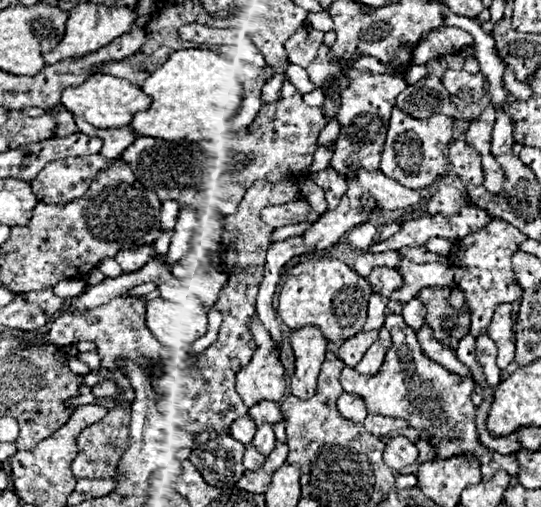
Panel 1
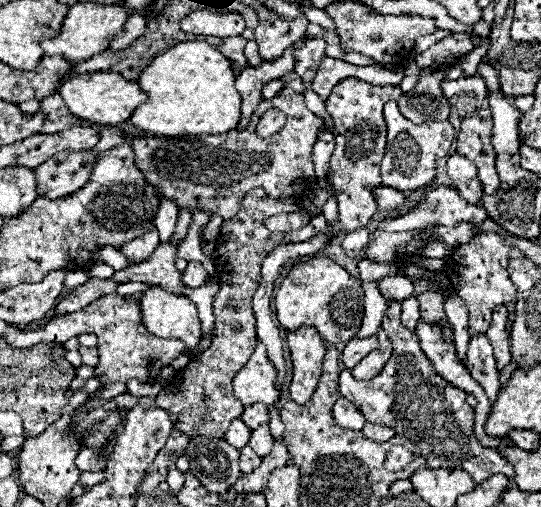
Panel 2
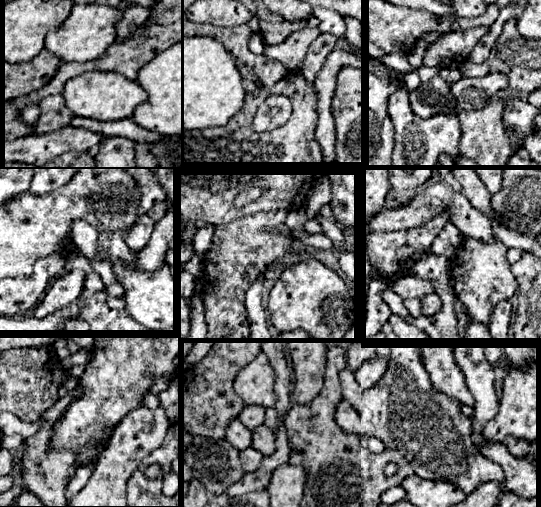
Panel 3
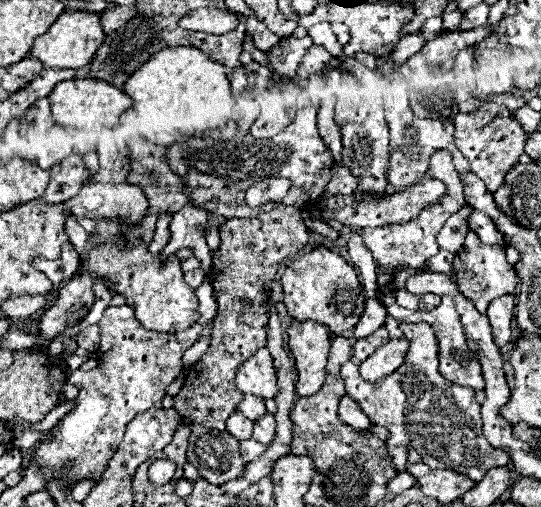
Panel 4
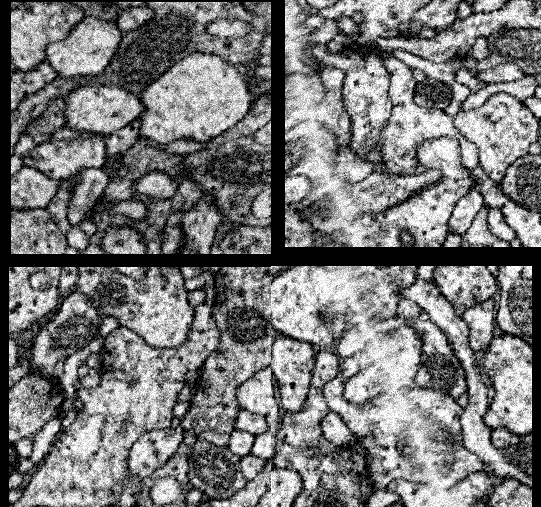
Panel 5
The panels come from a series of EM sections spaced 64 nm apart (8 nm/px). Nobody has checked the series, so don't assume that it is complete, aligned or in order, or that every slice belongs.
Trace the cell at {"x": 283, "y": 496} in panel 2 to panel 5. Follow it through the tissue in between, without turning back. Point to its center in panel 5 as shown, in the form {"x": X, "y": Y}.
{"x": 277, "y": 489}

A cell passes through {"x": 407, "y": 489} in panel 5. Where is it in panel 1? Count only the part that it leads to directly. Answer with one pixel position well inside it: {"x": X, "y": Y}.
{"x": 443, "y": 480}

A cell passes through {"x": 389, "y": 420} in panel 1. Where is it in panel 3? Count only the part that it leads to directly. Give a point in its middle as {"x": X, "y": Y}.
{"x": 373, "y": 444}

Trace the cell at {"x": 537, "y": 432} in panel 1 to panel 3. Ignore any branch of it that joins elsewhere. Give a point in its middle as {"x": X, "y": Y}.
{"x": 519, "y": 448}

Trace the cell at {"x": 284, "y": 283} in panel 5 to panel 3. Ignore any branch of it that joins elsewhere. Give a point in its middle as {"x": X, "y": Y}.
{"x": 310, "y": 297}

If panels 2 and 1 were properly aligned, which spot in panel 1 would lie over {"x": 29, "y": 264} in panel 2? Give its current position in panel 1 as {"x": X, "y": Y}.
{"x": 28, "y": 270}

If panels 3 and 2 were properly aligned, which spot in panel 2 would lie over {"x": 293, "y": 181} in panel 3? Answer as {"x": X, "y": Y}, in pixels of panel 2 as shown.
{"x": 300, "y": 175}

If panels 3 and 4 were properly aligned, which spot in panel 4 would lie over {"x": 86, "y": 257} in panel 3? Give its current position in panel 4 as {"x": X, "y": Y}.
{"x": 100, "y": 264}

